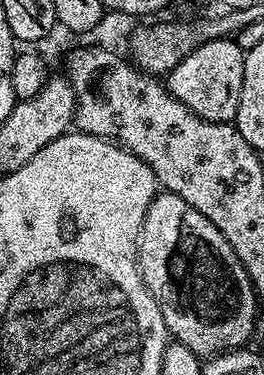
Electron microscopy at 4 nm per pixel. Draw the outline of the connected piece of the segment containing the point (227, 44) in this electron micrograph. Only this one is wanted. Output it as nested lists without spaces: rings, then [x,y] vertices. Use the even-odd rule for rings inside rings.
[[[212,38],[207,44],[195,48],[181,63],[170,70],[167,75],[167,88],[195,116],[212,122],[232,123],[239,112],[239,92],[243,92],[243,64],[245,63],[245,51],[239,48],[239,44],[233,38]]]

